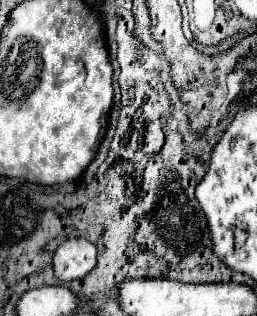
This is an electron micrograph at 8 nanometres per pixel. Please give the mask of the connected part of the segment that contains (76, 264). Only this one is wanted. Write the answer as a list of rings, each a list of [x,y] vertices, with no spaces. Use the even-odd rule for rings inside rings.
[[[84,238],[66,240],[54,254],[54,274],[62,282],[72,282],[84,278],[94,270],[98,262],[96,246]]]

